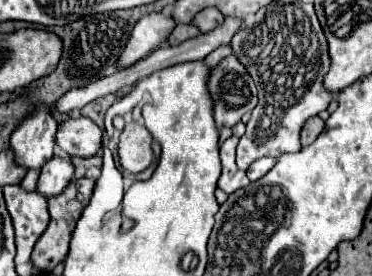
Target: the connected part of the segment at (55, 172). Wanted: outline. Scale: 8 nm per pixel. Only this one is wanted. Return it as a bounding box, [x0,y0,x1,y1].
[37,157,73,199]

